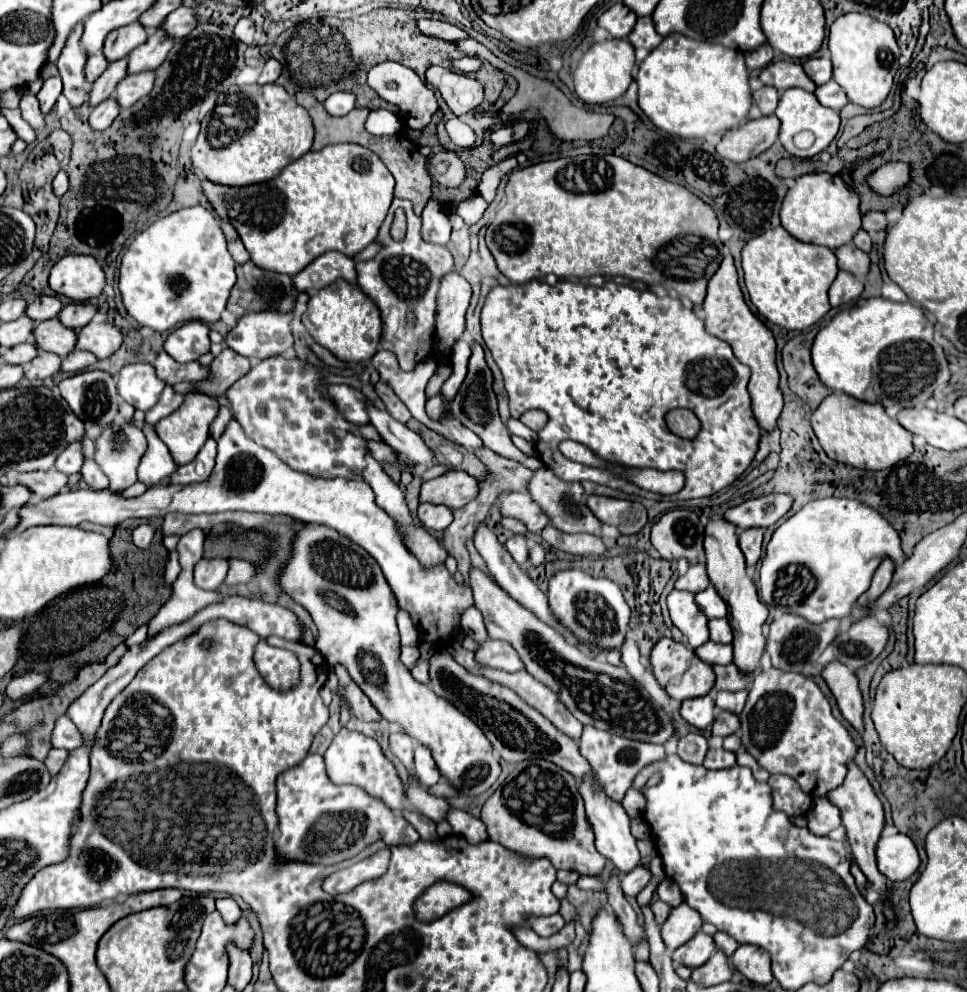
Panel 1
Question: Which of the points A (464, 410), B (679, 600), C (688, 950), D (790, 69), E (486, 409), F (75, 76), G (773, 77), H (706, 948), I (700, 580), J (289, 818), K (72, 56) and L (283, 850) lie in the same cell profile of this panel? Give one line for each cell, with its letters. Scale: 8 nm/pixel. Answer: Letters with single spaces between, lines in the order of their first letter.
A E
B
C H
D G
F K
I
J L

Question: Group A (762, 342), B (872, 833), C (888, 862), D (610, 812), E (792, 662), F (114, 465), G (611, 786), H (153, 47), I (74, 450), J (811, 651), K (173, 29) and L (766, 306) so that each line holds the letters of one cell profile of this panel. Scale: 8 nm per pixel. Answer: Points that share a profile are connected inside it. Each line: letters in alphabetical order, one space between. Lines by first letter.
A
B
C
D
E J
F
G
H
I
K
L

